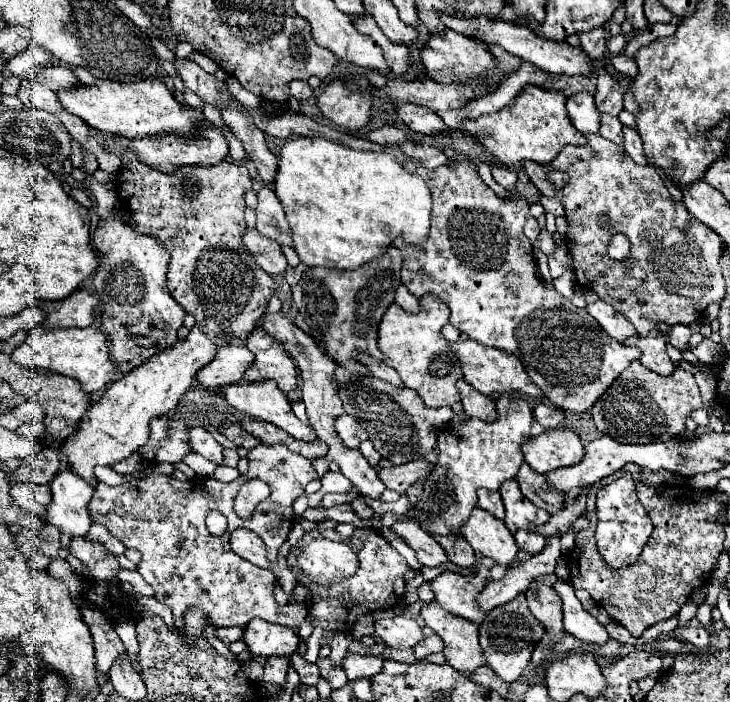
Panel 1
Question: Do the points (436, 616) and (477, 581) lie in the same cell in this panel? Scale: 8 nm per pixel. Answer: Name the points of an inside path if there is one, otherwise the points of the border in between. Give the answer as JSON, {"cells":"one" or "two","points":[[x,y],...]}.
{"cells":"two","points":[[434,600],[448,613],[453,613],[458,617],[463,617],[468,621],[479,624]]}

